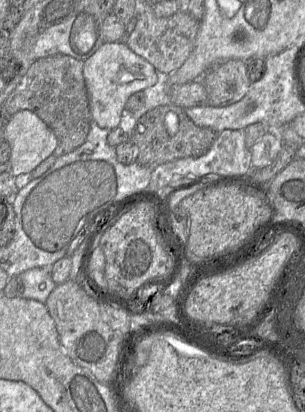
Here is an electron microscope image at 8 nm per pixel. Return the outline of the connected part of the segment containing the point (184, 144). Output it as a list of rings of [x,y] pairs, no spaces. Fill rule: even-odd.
[[[173,103],[155,107],[138,116],[132,131],[131,142],[138,148],[137,161],[147,168],[172,162],[181,158],[199,157],[207,153],[220,132],[197,125],[185,109]]]

